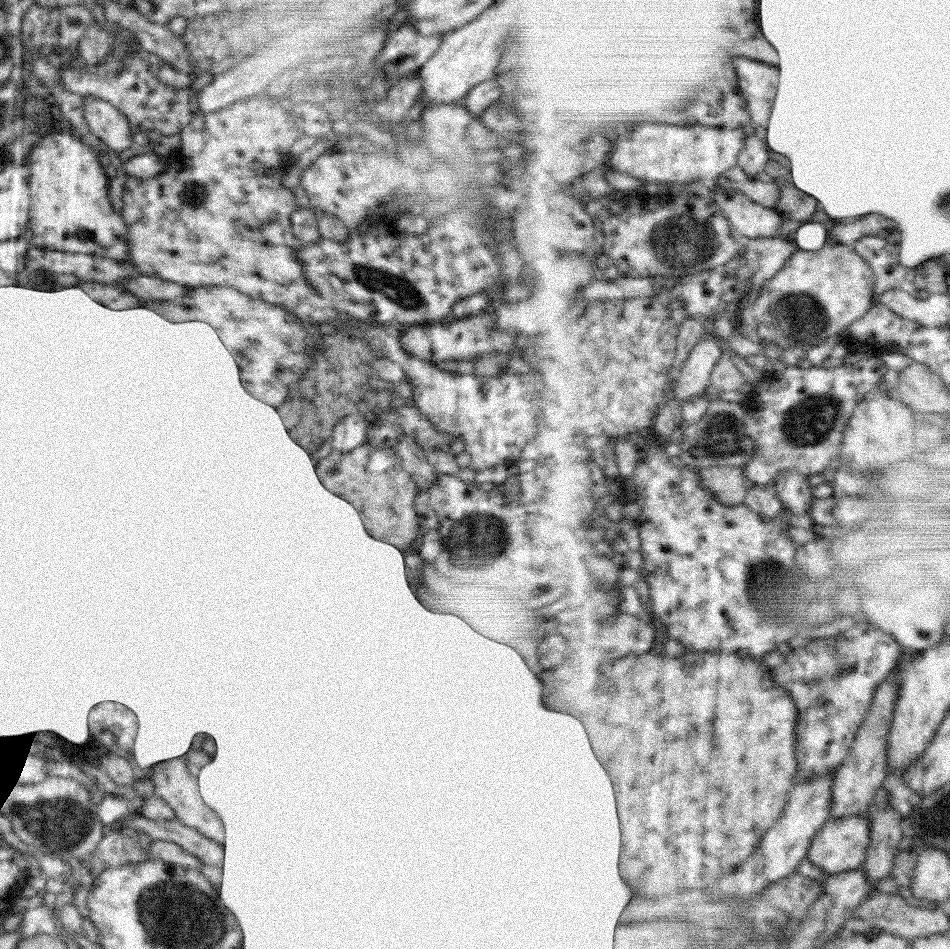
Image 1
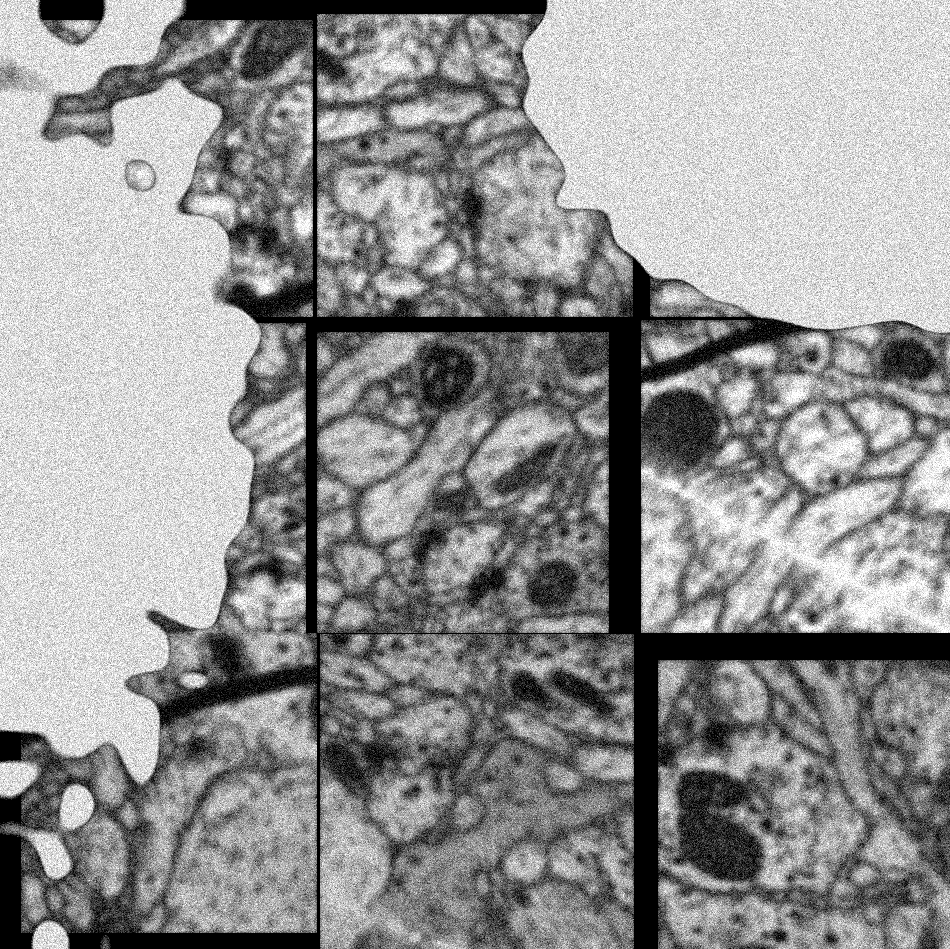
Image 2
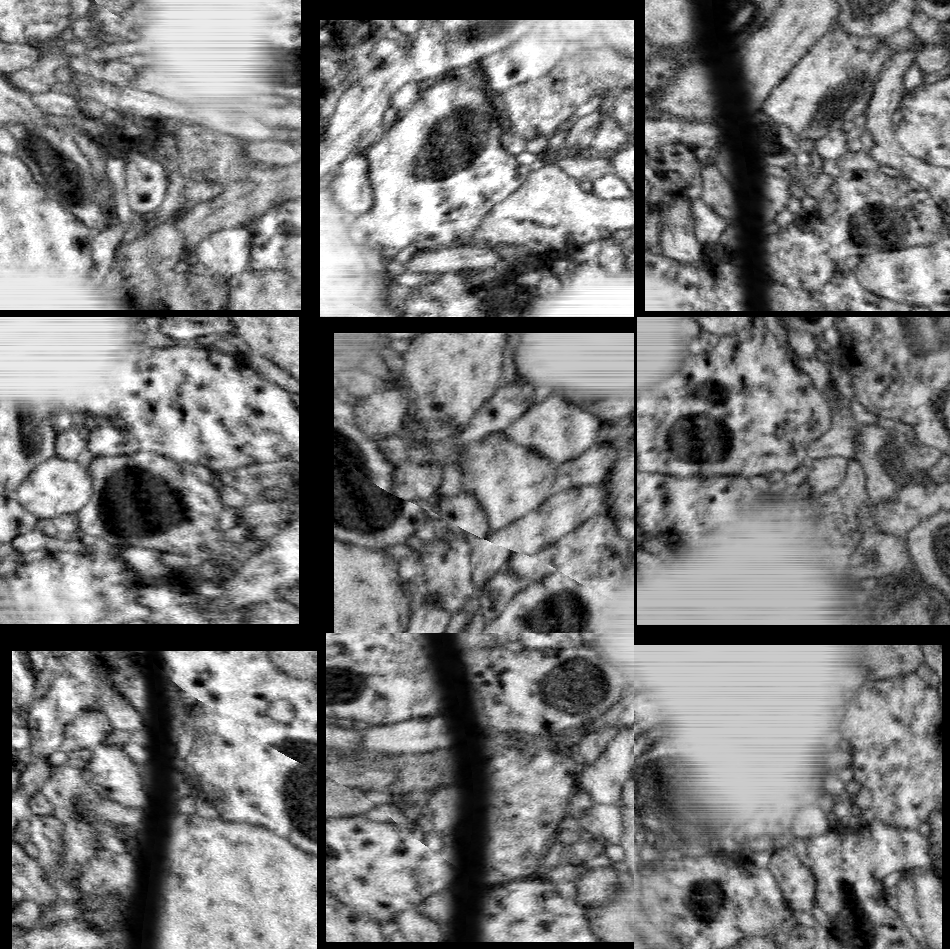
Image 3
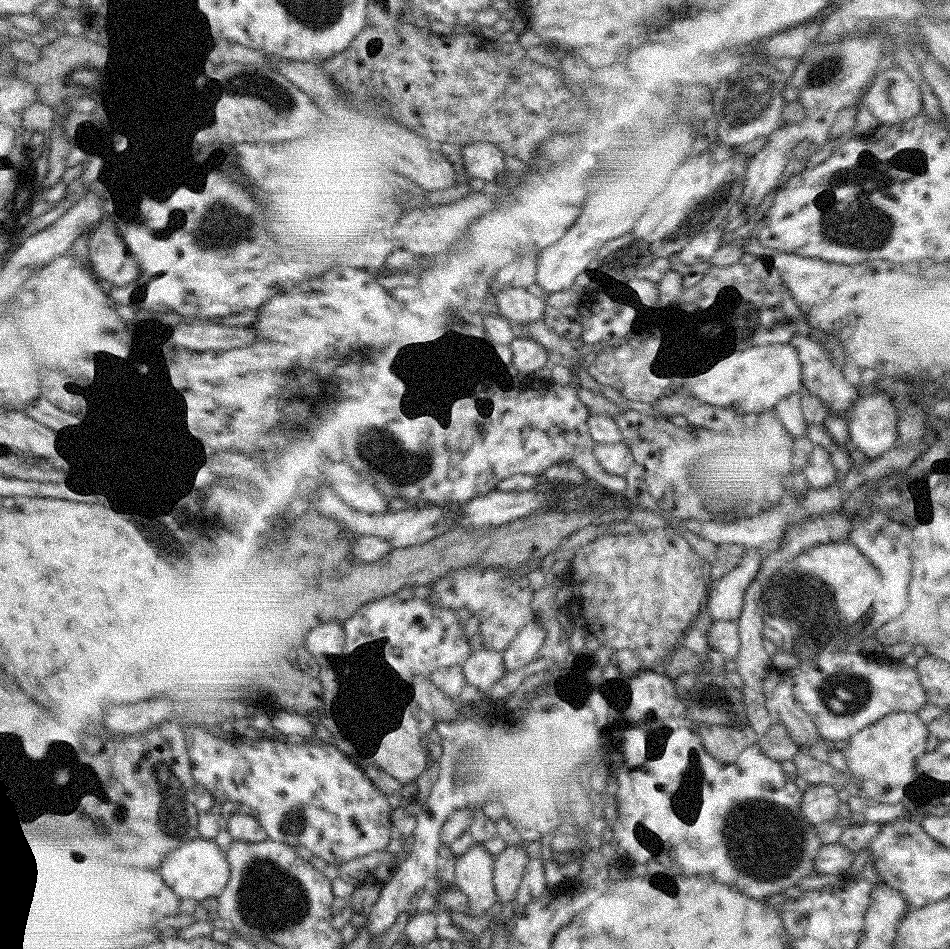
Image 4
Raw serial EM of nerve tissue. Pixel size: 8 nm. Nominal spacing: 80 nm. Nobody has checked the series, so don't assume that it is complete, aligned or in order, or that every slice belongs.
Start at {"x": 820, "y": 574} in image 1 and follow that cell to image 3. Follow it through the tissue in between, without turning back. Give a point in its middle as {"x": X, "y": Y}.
{"x": 380, "y": 414}

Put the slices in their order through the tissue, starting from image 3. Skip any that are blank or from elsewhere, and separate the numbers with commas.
3, 4, 2, 1

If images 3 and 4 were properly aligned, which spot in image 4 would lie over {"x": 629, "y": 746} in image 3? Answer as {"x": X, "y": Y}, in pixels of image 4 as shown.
{"x": 757, "y": 564}

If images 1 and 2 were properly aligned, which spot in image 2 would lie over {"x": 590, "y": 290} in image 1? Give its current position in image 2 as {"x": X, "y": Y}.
{"x": 510, "y": 119}

